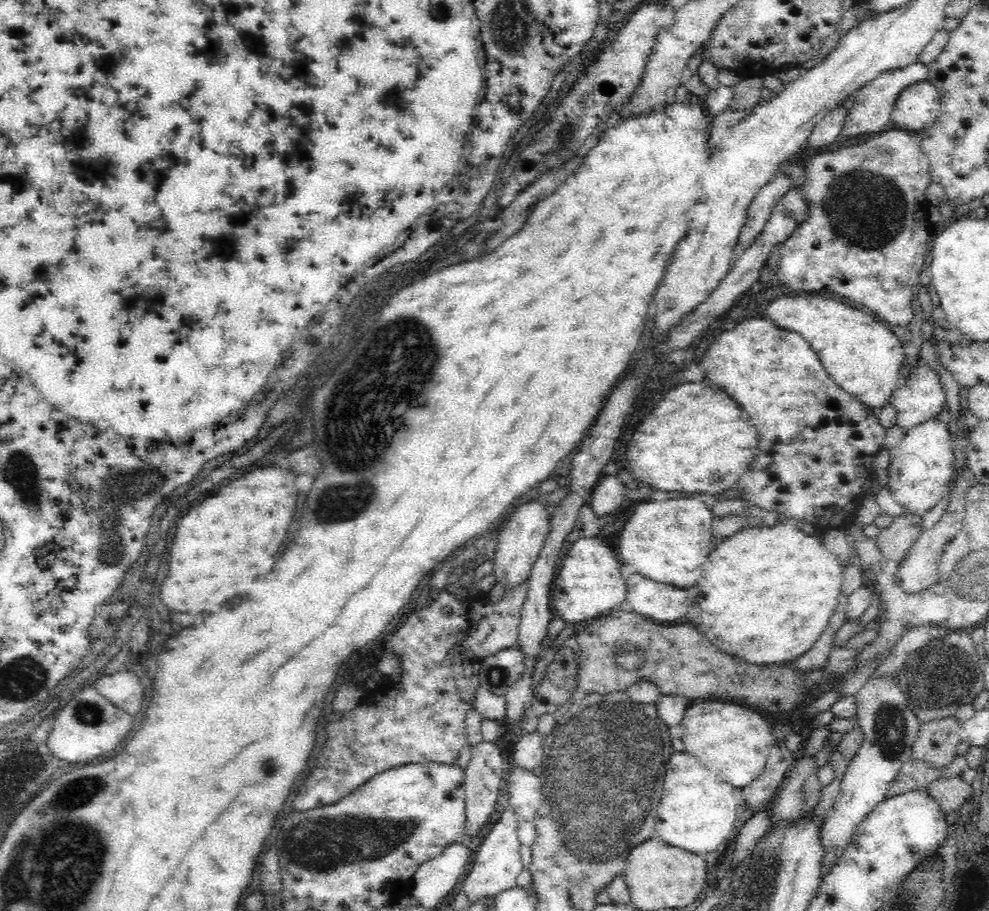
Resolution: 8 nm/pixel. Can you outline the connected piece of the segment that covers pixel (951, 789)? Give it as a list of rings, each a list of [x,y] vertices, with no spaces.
[[[958,775],[934,780],[925,790],[932,794],[942,807],[942,811],[948,814],[959,810],[964,802],[968,802],[972,786]]]

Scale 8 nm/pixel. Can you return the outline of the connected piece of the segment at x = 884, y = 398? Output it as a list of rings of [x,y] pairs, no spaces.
[[[780,293],[780,296],[774,296],[774,300],[766,306],[764,317],[774,324],[778,324],[784,330],[802,334],[808,340],[808,344],[816,350],[818,358],[822,360],[822,364],[826,368],[825,371],[834,379],[834,382],[851,396],[866,401],[866,404],[875,411],[891,402],[892,394],[903,382],[900,368],[904,366],[906,358],[900,335],[896,336],[898,332],[892,333],[886,324],[878,322],[874,318],[874,314],[860,312],[852,306],[846,306],[838,300],[824,298],[824,296],[790,296],[789,294],[782,296]]]

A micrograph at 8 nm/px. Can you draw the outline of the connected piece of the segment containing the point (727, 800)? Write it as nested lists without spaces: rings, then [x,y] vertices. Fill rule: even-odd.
[[[673,752],[667,766],[666,776],[664,776],[664,794],[658,804],[658,816],[655,820],[656,834],[658,834],[655,837],[662,839],[670,846],[696,854],[706,854],[708,850],[714,852],[722,848],[729,839],[728,834],[734,830],[734,822],[736,822],[738,802],[734,798],[734,788],[730,788],[716,774],[712,774],[708,768],[704,768],[696,756],[690,756],[686,752]]]

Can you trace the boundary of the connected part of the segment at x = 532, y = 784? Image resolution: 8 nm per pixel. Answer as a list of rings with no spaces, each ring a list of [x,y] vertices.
[[[512,767],[507,780],[509,806],[518,819],[533,821],[543,799],[543,788],[536,771]]]

